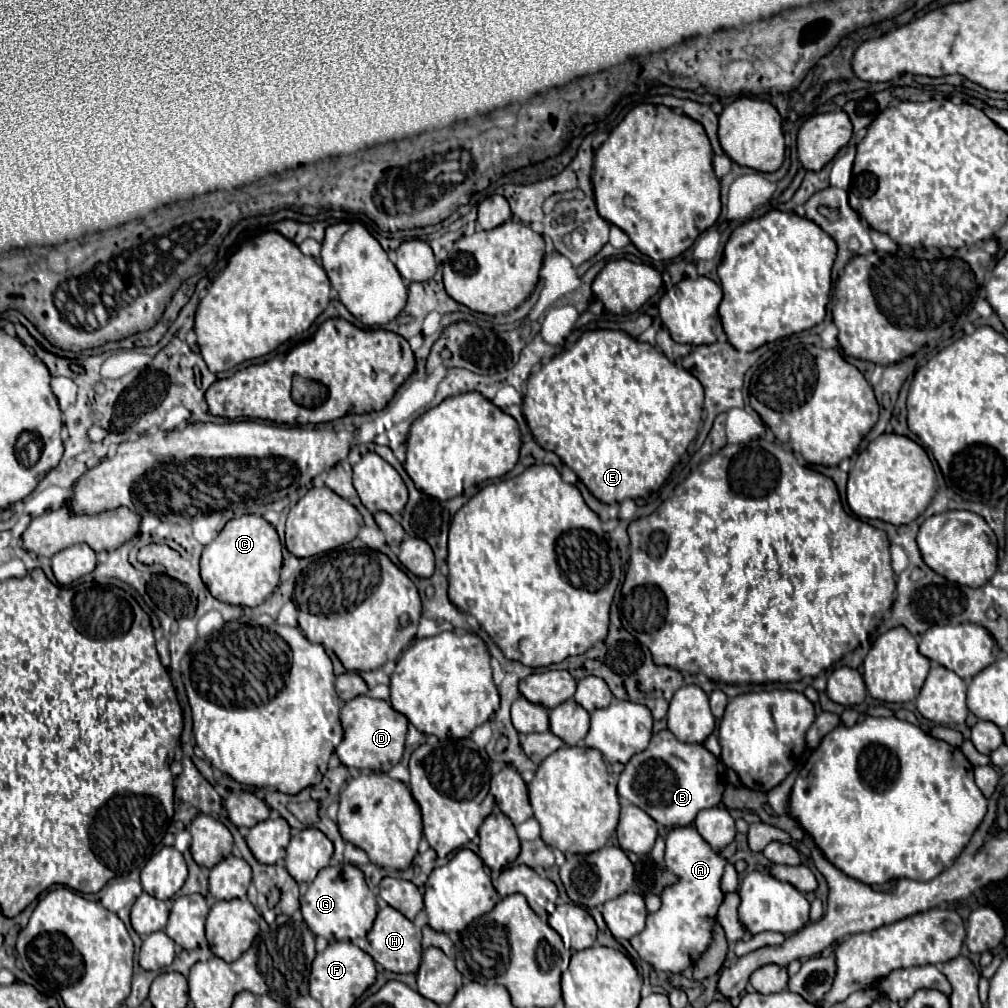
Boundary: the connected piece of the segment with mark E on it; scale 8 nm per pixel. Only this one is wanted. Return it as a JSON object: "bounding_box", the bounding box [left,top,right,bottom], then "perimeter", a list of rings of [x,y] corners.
{"bounding_box":[523,330,703,504],"perimeter":[[[587,330],[575,342],[573,348],[553,356],[545,366],[541,366],[537,372],[529,376],[527,390],[523,396],[523,414],[539,446],[555,452],[571,470],[575,470],[575,474],[591,490],[591,494],[605,504],[620,503],[625,498],[643,498],[643,496],[649,496],[649,492],[659,490],[659,486],[667,480],[669,472],[673,470],[673,462],[679,460],[679,456],[687,450],[691,440],[697,436],[701,426],[701,410],[703,410],[701,382],[693,374],[689,374],[689,370],[685,370],[683,366],[677,366],[671,360],[667,360],[667,356],[655,350],[655,346],[651,346],[649,342],[637,342],[633,336],[625,334],[623,330]]]}

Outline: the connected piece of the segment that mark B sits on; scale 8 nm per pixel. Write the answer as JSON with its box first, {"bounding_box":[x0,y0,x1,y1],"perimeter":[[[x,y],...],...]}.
{"bounding_box":[617,730,727,828],"perimeter":[[[661,730],[653,734],[649,746],[641,754],[635,754],[625,764],[617,790],[621,798],[645,810],[657,824],[675,828],[689,826],[701,810],[719,806],[725,782],[727,768],[721,758],[713,756],[703,744],[685,744],[679,742],[673,732]]]}

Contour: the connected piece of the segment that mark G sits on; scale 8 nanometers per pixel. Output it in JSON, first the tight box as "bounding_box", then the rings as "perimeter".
{"bounding_box":[301,864,377,940],"perimeter":[[[337,864],[323,868],[301,896],[301,912],[307,926],[327,940],[365,940],[377,916],[377,898],[367,888],[363,872],[353,864]]]}

